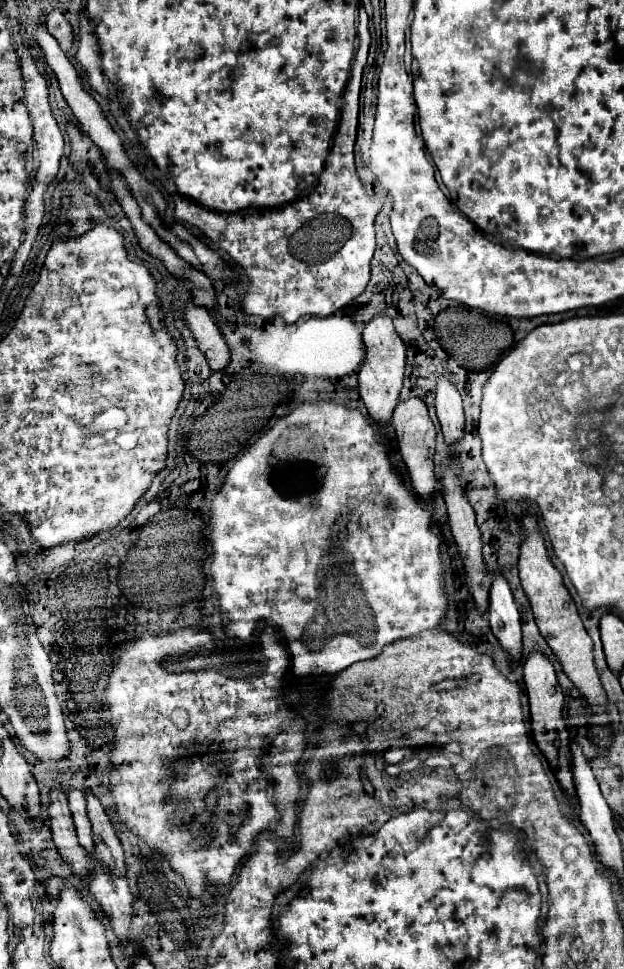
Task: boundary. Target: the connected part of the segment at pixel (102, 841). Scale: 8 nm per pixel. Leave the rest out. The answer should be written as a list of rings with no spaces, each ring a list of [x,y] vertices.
[[[85,791],[85,799],[87,799],[87,815],[89,815],[89,821],[93,827],[95,853],[99,857],[99,861],[103,861],[103,865],[111,865],[111,869],[115,869],[115,873],[125,875],[123,847],[115,835],[115,829],[107,817],[103,805],[91,791]]]

